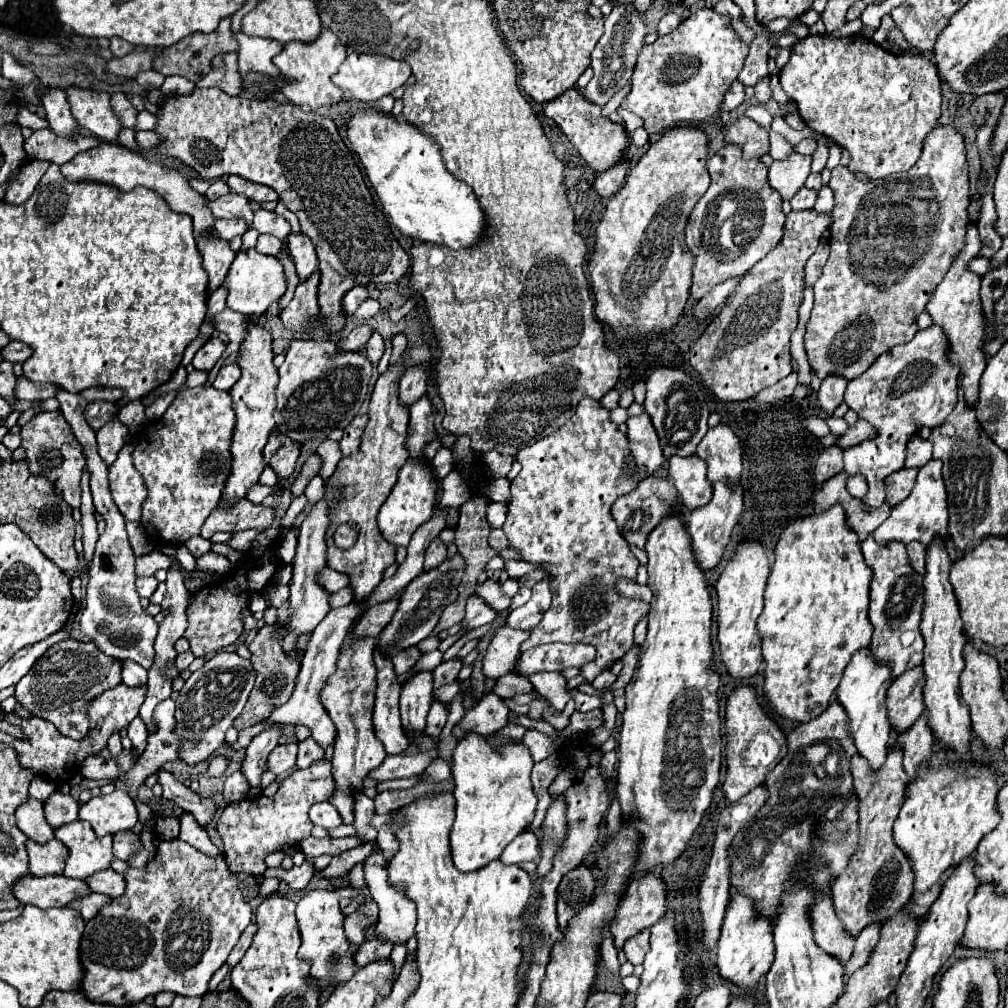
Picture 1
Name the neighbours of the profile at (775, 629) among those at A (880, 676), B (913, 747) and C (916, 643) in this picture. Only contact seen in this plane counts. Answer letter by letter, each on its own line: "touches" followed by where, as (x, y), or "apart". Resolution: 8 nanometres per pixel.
A: touches (844, 670)
B: apart
C: touches (868, 593)

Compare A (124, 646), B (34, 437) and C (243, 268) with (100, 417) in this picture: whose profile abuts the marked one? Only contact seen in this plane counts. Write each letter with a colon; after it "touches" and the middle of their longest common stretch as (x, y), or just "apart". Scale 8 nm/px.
A: touches (87, 421)
B: apart
C: apart

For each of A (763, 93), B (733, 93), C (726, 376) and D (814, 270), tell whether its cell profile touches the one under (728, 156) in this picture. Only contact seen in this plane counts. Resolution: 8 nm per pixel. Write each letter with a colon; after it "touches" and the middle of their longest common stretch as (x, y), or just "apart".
A: apart
B: apart
C: touches (768, 251)
D: apart

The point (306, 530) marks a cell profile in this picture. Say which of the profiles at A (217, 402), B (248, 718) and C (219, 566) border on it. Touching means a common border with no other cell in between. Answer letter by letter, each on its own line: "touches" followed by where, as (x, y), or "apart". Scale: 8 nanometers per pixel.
A: apart
B: touches (284, 647)
C: apart

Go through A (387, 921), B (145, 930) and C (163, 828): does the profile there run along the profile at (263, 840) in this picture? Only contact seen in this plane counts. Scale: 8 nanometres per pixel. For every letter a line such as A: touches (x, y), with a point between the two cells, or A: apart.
A: apart
B: touches (228, 865)
C: apart

